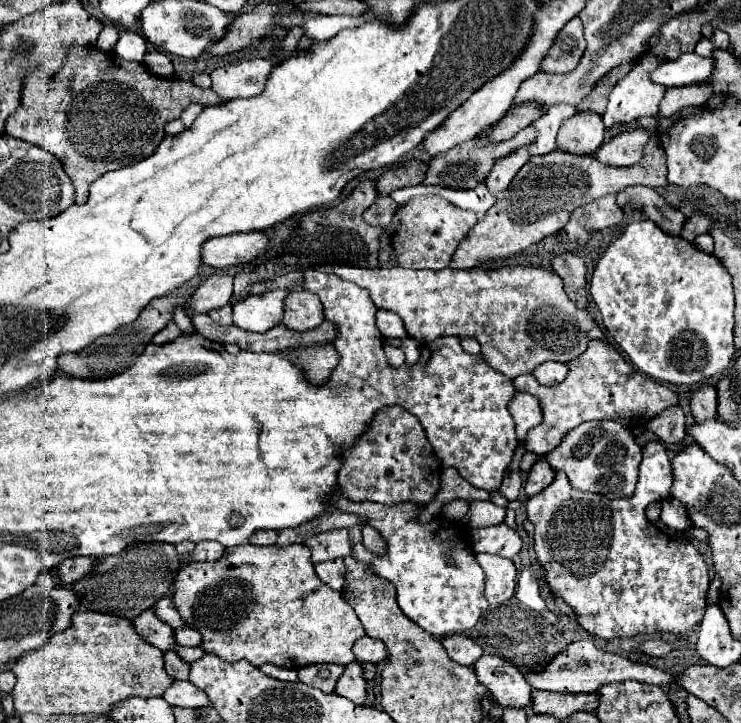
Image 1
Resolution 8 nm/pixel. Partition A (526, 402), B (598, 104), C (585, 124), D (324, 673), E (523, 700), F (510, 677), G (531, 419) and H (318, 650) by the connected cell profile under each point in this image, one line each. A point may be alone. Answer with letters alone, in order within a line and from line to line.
A G
B
C
D
E F
H

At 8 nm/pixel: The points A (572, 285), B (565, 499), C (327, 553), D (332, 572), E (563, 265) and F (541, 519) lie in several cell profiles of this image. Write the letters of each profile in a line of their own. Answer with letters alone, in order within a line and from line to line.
A E
B F
C
D

